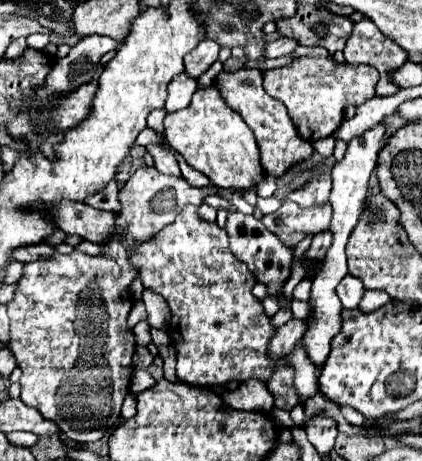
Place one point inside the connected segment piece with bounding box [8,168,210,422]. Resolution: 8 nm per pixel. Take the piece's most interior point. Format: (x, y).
(71, 305)

